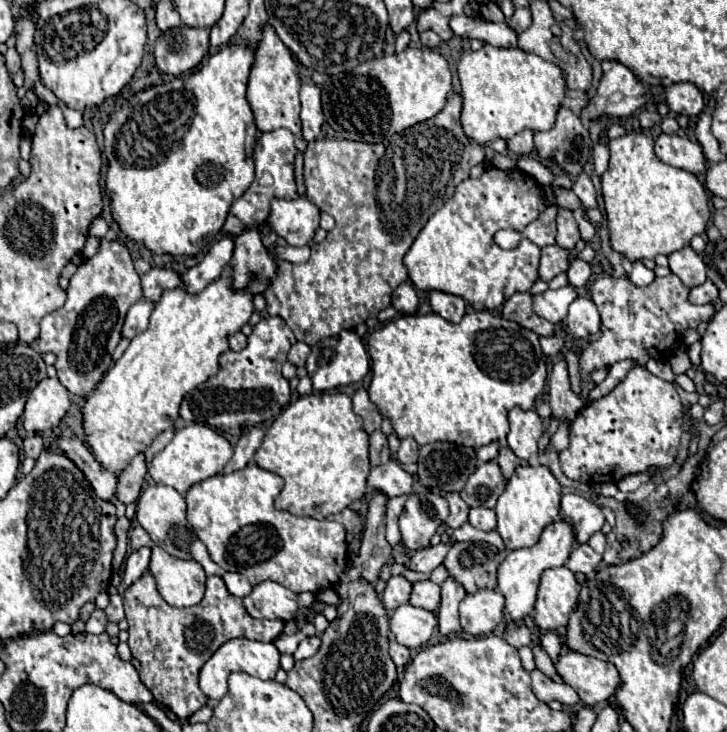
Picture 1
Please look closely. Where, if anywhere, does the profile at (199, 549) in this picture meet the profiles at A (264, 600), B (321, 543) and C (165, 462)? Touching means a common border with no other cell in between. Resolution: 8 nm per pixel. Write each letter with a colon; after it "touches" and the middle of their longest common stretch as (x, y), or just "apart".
A: apart
B: touches (196, 531)
C: touches (170, 487)

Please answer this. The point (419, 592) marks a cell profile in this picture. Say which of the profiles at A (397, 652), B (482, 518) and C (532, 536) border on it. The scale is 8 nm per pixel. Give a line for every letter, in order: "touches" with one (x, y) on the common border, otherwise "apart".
A: apart
B: apart
C: apart

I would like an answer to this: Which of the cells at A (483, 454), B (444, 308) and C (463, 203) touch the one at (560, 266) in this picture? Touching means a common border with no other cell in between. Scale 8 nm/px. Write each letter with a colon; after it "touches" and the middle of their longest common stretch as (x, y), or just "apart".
A: apart
B: apart
C: touches (538, 263)

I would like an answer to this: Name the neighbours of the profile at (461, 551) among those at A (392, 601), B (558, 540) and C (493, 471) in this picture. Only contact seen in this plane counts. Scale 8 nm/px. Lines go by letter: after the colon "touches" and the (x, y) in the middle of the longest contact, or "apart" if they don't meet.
A: apart
B: touches (497, 571)
C: apart

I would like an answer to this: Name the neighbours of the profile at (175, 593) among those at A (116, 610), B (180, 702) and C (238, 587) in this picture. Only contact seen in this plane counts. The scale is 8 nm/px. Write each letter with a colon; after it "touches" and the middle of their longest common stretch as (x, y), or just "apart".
A: apart
B: touches (168, 602)
C: apart

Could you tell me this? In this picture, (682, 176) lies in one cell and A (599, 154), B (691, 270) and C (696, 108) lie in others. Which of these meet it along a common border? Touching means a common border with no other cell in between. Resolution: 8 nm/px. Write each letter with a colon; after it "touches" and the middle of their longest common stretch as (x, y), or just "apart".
A: touches (608, 159)
B: touches (678, 250)
C: apart

